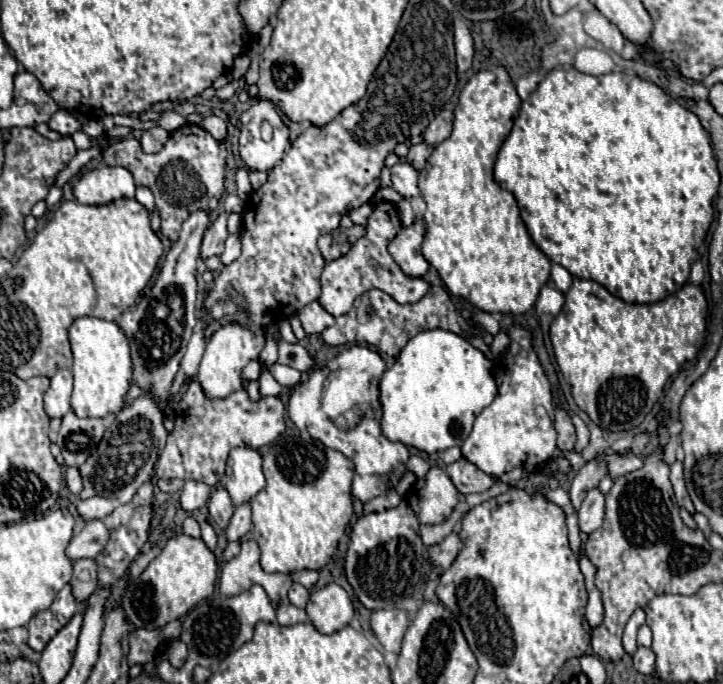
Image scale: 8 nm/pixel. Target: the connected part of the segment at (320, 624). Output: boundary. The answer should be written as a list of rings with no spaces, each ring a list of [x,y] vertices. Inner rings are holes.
[[[327,584],[323,588],[315,588],[309,594],[305,612],[311,620],[311,624],[321,634],[333,634],[333,632],[345,628],[355,614],[347,592],[337,584]]]

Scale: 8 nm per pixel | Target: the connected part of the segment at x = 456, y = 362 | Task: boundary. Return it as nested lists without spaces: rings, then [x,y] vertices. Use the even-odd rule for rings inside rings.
[[[445,330],[419,332],[379,382],[383,434],[391,442],[401,442],[427,454],[461,446],[475,418],[497,396],[497,384],[489,368],[491,362],[465,338]]]

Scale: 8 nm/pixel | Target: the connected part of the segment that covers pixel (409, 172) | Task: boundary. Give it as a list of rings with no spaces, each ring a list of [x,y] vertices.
[[[399,162],[391,168],[391,180],[393,180],[393,190],[397,190],[403,198],[415,198],[419,196],[417,188],[417,170],[413,170],[411,164]]]

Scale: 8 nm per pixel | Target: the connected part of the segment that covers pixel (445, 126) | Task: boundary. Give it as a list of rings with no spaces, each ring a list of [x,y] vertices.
[[[443,110],[435,116],[435,120],[427,126],[425,134],[423,134],[423,140],[429,148],[435,148],[437,144],[441,144],[441,140],[445,140],[451,132],[451,126],[453,126],[453,112],[449,110]]]

